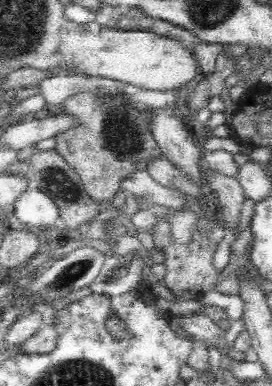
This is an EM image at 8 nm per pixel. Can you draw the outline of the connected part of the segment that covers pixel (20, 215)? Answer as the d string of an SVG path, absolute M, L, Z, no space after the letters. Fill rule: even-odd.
M30 189L16 201L16 218L20 223L38 229L61 229L60 210L55 202L40 189Z

